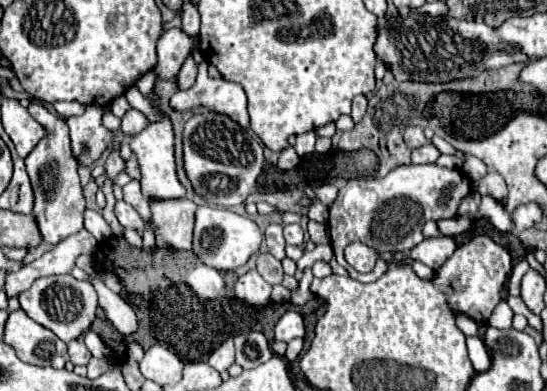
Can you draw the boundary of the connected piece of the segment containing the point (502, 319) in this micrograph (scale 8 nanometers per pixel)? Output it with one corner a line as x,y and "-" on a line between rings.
501,301
501,303
495,307
495,311
493,311
491,319
489,319
489,325
491,325
491,327
497,327
497,329
509,329
511,323
513,323
513,311
511,311
511,307
507,305
507,301

